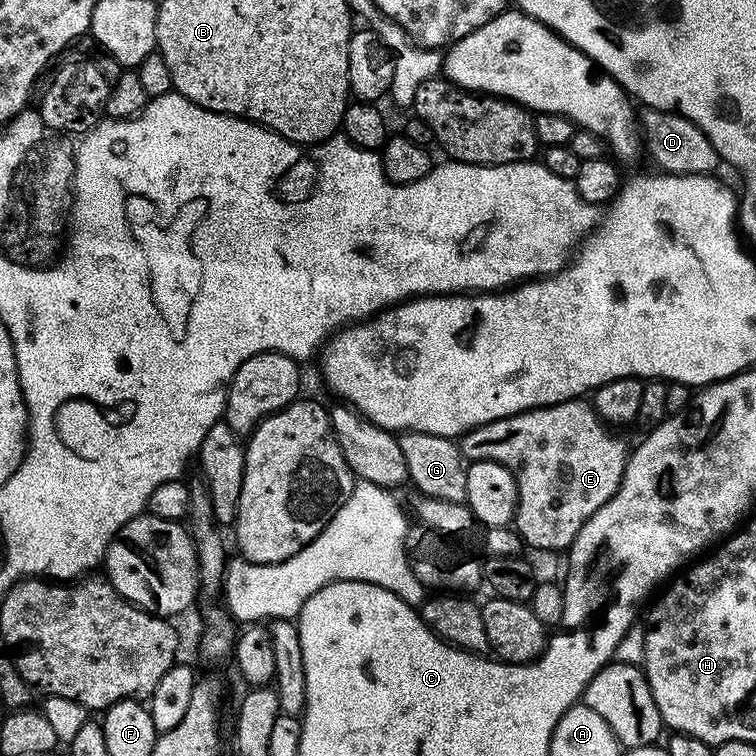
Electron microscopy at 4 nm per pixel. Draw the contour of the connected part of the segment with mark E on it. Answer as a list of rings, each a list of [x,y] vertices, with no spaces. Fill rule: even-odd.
[[[581,398],[486,422],[465,432],[458,443],[465,460],[489,460],[510,470],[518,490],[514,528],[520,533],[521,541],[540,552],[563,553],[576,541],[578,530],[582,530],[584,523],[616,493],[622,482],[629,453],[626,448],[624,452],[623,442],[612,432],[615,431],[601,420],[591,403]]]

